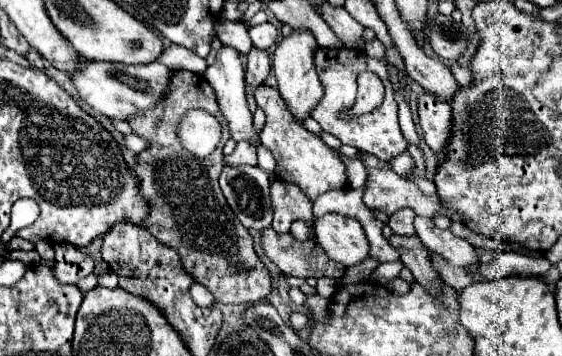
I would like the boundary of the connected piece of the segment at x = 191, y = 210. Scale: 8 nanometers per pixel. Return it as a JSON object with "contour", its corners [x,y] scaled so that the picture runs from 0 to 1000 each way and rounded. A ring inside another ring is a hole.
{"contour":[[[311,199],[290,284],[269,317],[233,329],[230,346],[244,379],[269,396],[269,413],[247,430],[240,469],[251,542],[269,570],[269,604],[251,626],[251,638],[269,649],[297,694],[311,699],[329,756],[347,778],[351,795],[365,801],[390,851],[450,857],[475,840],[482,823],[479,756],[457,722],[447,654],[429,632],[418,598],[411,598],[411,581],[404,587],[404,565],[386,514],[397,475],[393,424],[411,379],[404,340],[390,317],[383,261],[368,239],[365,216],[340,199]],[[340,306],[375,317],[393,351],[393,396],[386,419],[361,447],[329,424],[315,385],[315,357]]]}

